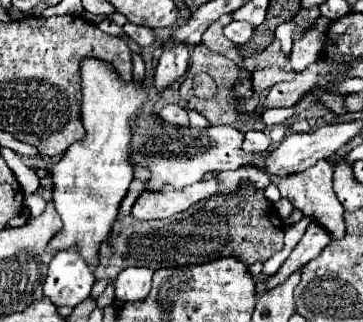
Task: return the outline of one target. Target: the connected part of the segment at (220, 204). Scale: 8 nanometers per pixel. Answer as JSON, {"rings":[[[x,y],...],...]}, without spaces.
{"rings":[[[246,184],[242,194],[214,196],[196,202],[186,212],[170,216],[166,220],[132,222],[132,216],[118,220],[112,234],[100,246],[100,264],[94,272],[96,280],[114,280],[124,268],[146,266],[152,270],[174,268],[188,264],[202,264],[226,254],[240,256],[248,264],[266,262],[274,252],[284,246],[282,220],[266,200],[262,190]]]}

